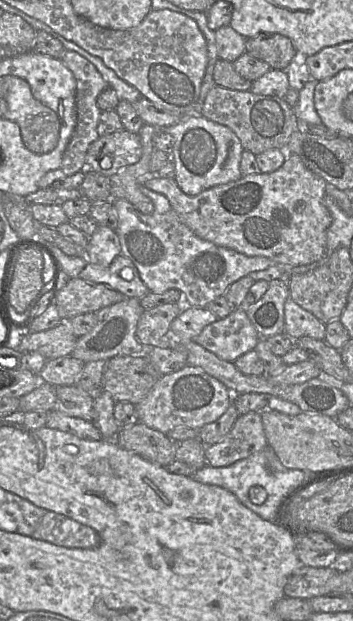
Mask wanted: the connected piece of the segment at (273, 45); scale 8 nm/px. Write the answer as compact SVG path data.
M260 33L246 39L246 52L275 70L285 70L297 58L292 41L279 33Z

